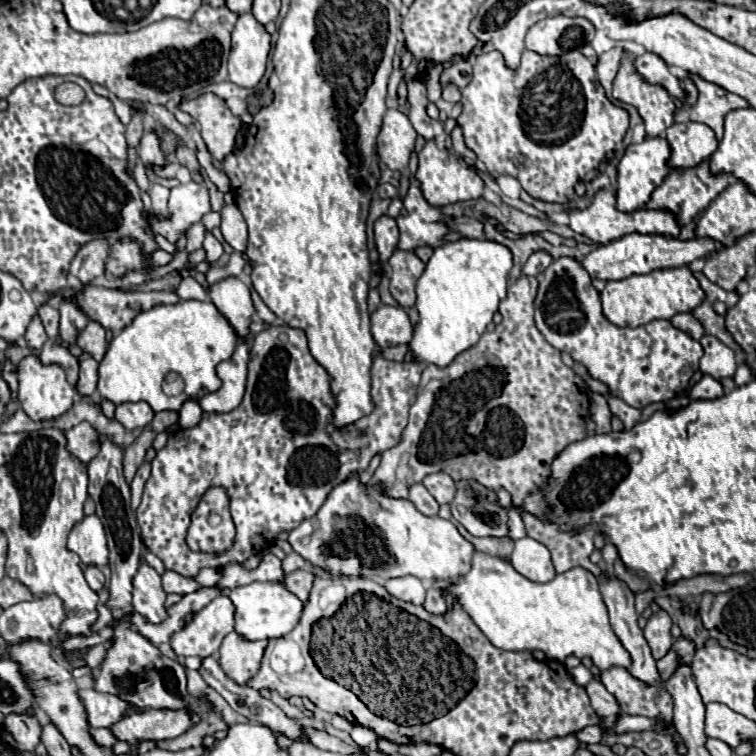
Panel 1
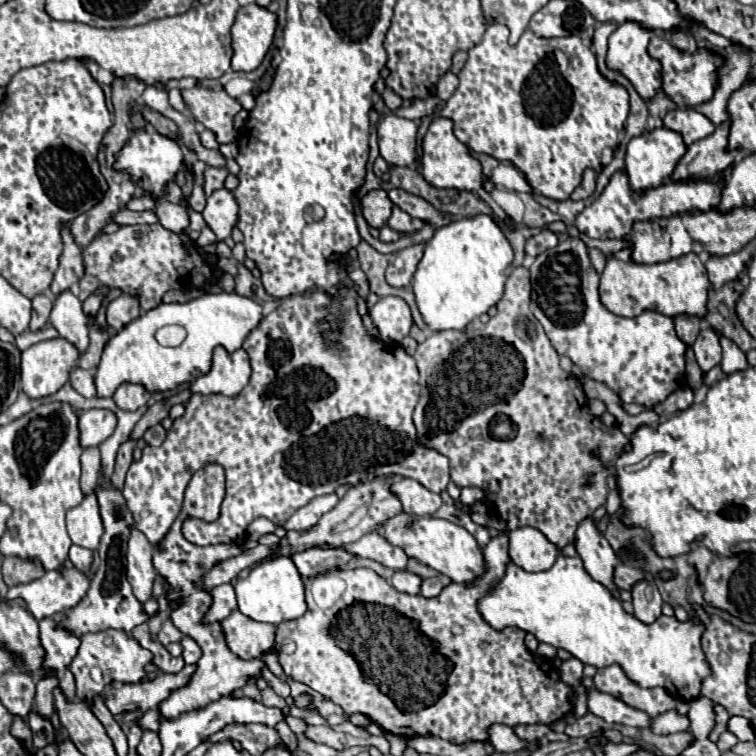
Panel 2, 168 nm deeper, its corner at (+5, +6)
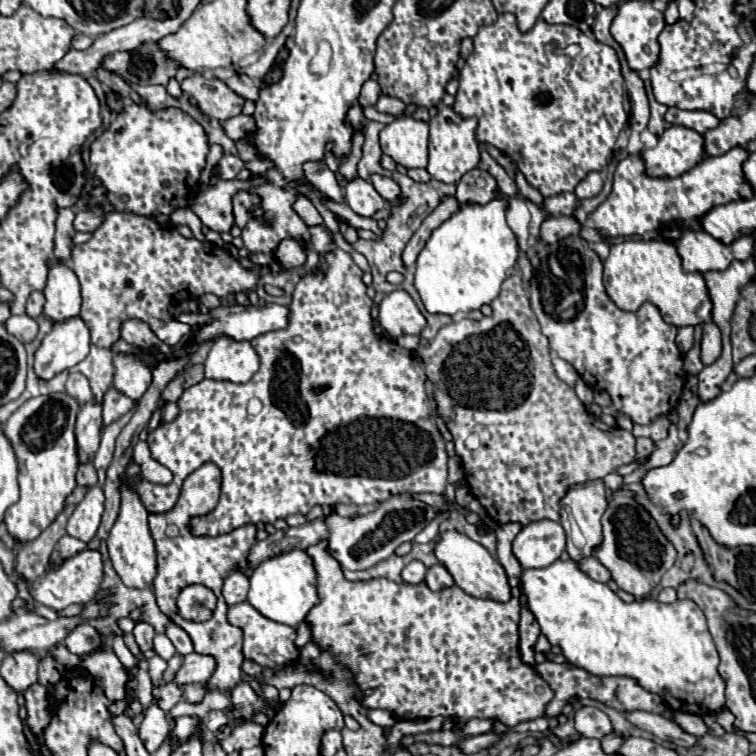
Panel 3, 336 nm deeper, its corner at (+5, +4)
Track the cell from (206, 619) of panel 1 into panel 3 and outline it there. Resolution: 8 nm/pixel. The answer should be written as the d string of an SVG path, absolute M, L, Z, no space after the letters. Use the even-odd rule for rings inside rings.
M236 571L224 579L222 595L228 605L236 605L236 603L246 601L246 593L248 593L248 577L244 573Z

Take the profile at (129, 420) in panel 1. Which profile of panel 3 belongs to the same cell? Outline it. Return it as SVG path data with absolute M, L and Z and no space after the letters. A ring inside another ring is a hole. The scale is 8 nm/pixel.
M128 353L116 355L114 365L114 389L132 401L140 401L146 389L152 383L152 373L144 365L144 361L136 361L136 357L128 357Z

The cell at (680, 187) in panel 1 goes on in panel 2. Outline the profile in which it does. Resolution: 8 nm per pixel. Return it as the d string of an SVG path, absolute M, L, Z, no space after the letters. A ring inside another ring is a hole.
M730 121L720 123L716 131L692 143L674 169L672 179L710 179L736 163L742 151L728 151Z

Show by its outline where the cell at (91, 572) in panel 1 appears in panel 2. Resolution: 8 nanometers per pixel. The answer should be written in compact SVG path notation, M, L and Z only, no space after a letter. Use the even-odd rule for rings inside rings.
M72 545L70 551L68 551L68 559L74 563L76 569L80 571L90 571L90 565L92 565L92 551L80 547L80 545Z

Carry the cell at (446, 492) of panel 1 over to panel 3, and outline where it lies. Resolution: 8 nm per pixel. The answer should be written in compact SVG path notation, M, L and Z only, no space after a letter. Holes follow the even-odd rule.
M310 227L310 229L312 229L312 245L322 255L322 273L304 275L300 279L300 283L296 285L296 289L292 293L292 303L288 305L288 327L284 327L280 331L264 333L264 337L256 337L256 341L252 341L252 347L256 349L256 353L260 357L258 373L244 385L204 379L202 383L198 383L192 389L184 391L184 397L180 397L180 401L178 401L180 413L174 421L162 423L156 431L150 431L148 447L150 447L152 459L160 461L164 467L168 467L172 471L172 475L174 475L172 483L158 485L158 483L146 481L142 477L142 471L140 471L138 463L130 463L130 467L126 471L132 491L140 497L140 501L148 509L148 513L168 513L178 501L180 483L186 479L186 475L196 471L206 461L216 463L222 469L220 505L212 511L212 517L192 519L190 531L198 537L218 537L218 535L230 533L238 527L244 527L248 523L254 525L258 521L274 523L276 519L280 519L280 517L286 519L294 513L304 513L306 515L314 505L338 505L338 503L370 505L370 503L386 501L386 499L390 499L392 495L398 495L398 493L444 493L444 489L446 489L448 453L446 453L446 445L444 445L444 439L440 437L438 427L434 427L434 423L430 421L430 405L428 405L428 395L426 395L426 389L424 389L426 375L424 375L420 357L414 351L402 349L400 345L396 345L396 341L382 339L374 333L372 317L370 317L372 299L366 295L366 285L362 281L360 267L352 261L352 257L348 253L344 253L338 245L332 243L330 233L324 227ZM260 401L262 401L262 411L258 415L248 415L248 413L252 413L252 405L260 405Z

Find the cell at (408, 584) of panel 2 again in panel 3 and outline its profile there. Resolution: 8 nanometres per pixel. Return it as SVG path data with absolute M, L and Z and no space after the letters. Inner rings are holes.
M412 561L412 563L408 563L408 565L404 567L404 571L402 571L402 581L404 581L404 583L410 583L410 585L418 585L418 583L424 581L424 575L426 575L424 563Z

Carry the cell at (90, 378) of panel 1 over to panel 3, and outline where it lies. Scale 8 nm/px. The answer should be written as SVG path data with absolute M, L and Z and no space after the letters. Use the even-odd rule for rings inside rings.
M58 261L50 263L50 275L44 295L46 295L44 315L52 323L62 323L80 315L82 305L80 285L68 265L62 265Z

